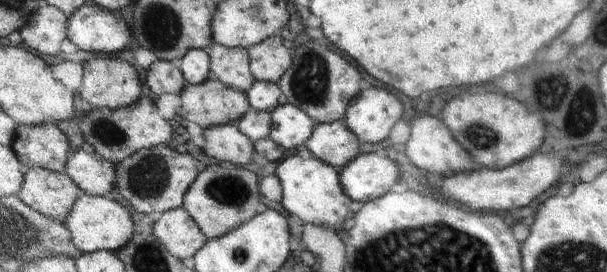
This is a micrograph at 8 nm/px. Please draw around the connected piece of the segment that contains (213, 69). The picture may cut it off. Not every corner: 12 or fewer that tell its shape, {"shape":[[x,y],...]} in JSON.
{"shape":[[213,44],[211,77],[246,93],[256,81],[248,49]]}

